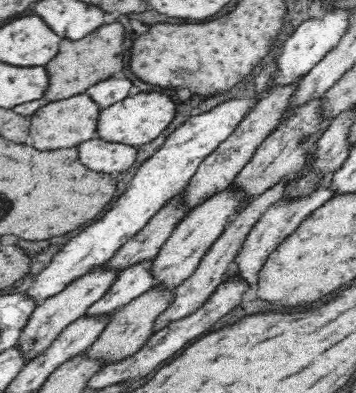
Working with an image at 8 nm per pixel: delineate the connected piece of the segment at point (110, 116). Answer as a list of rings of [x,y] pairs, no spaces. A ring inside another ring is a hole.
[[[139,92],[132,98],[125,98],[102,109],[97,120],[97,137],[109,143],[123,143],[139,148],[141,145],[155,141],[175,115],[175,104],[165,95],[159,93]]]

